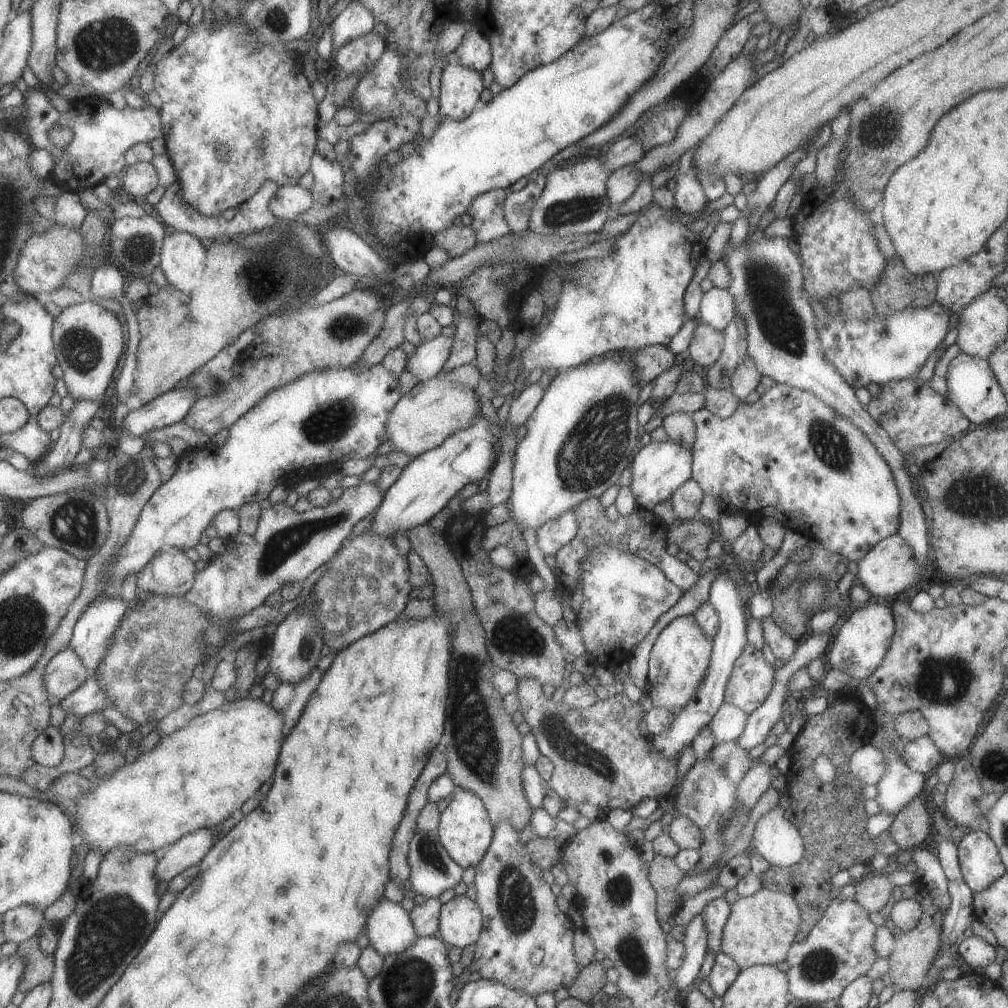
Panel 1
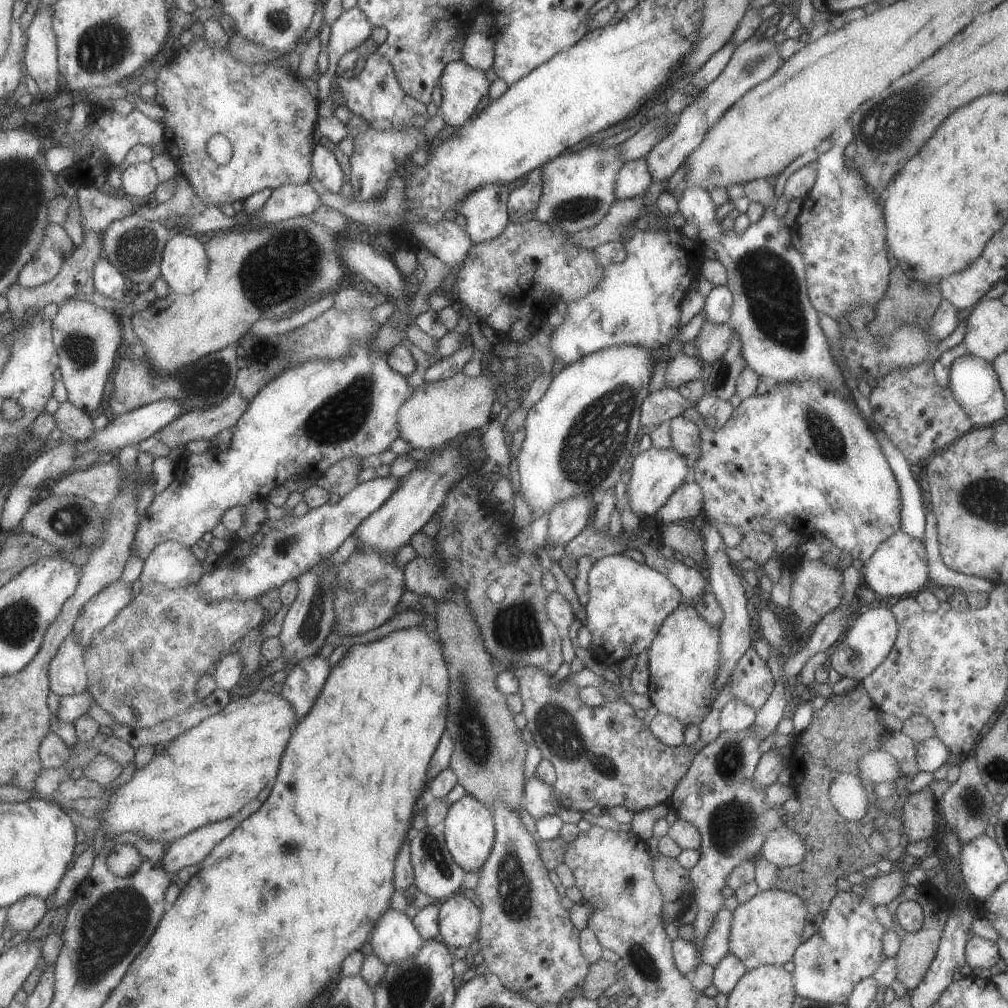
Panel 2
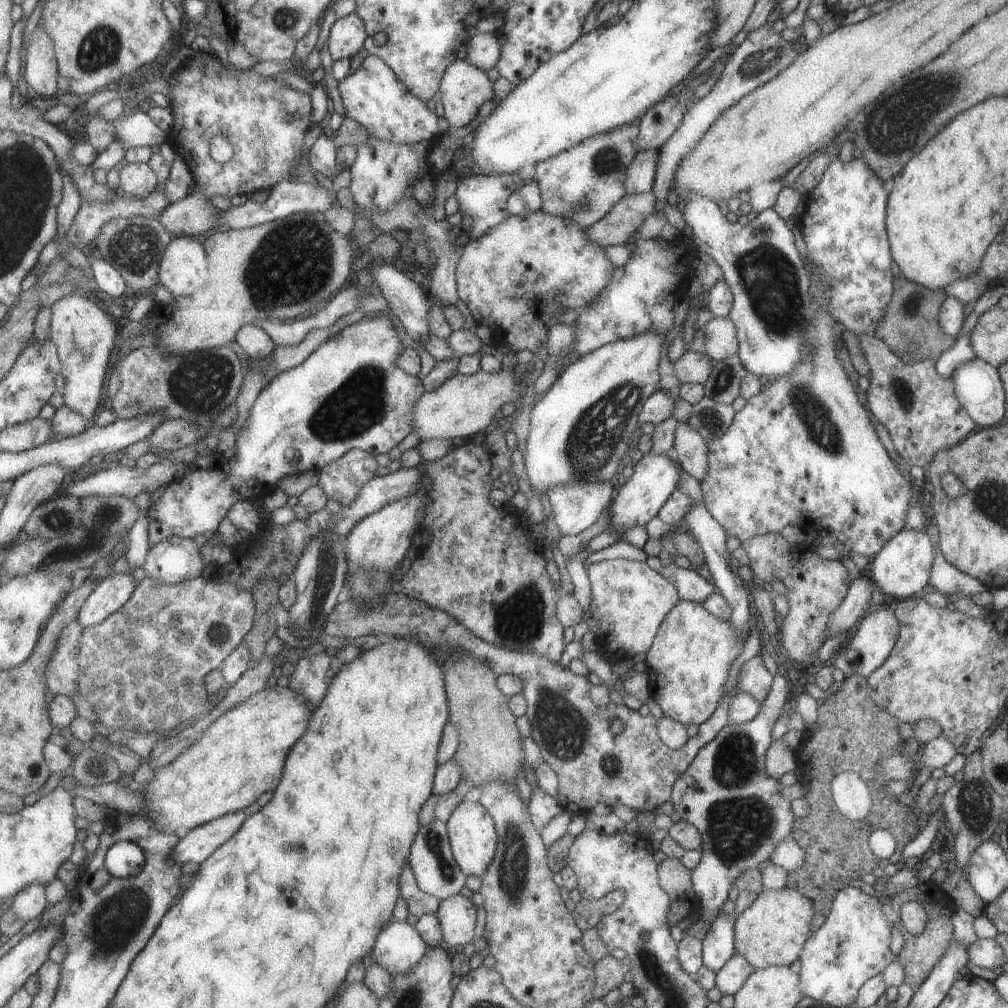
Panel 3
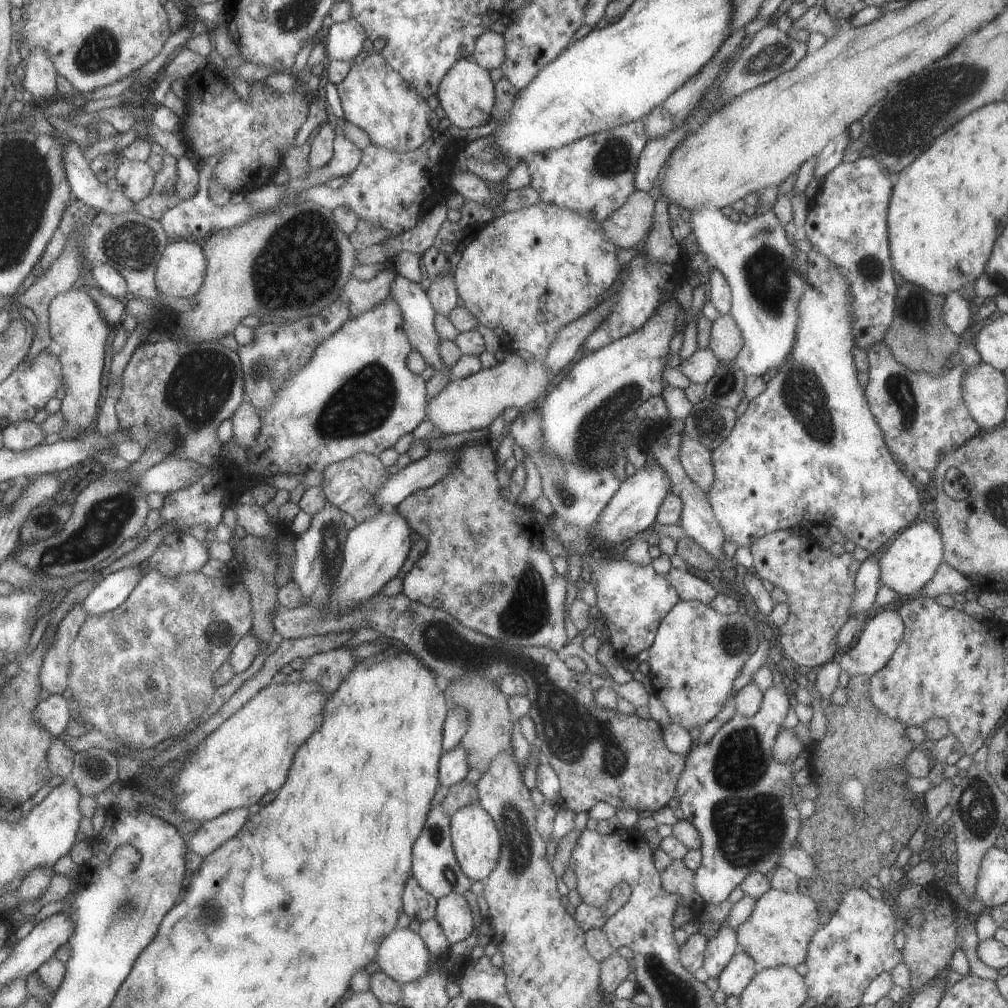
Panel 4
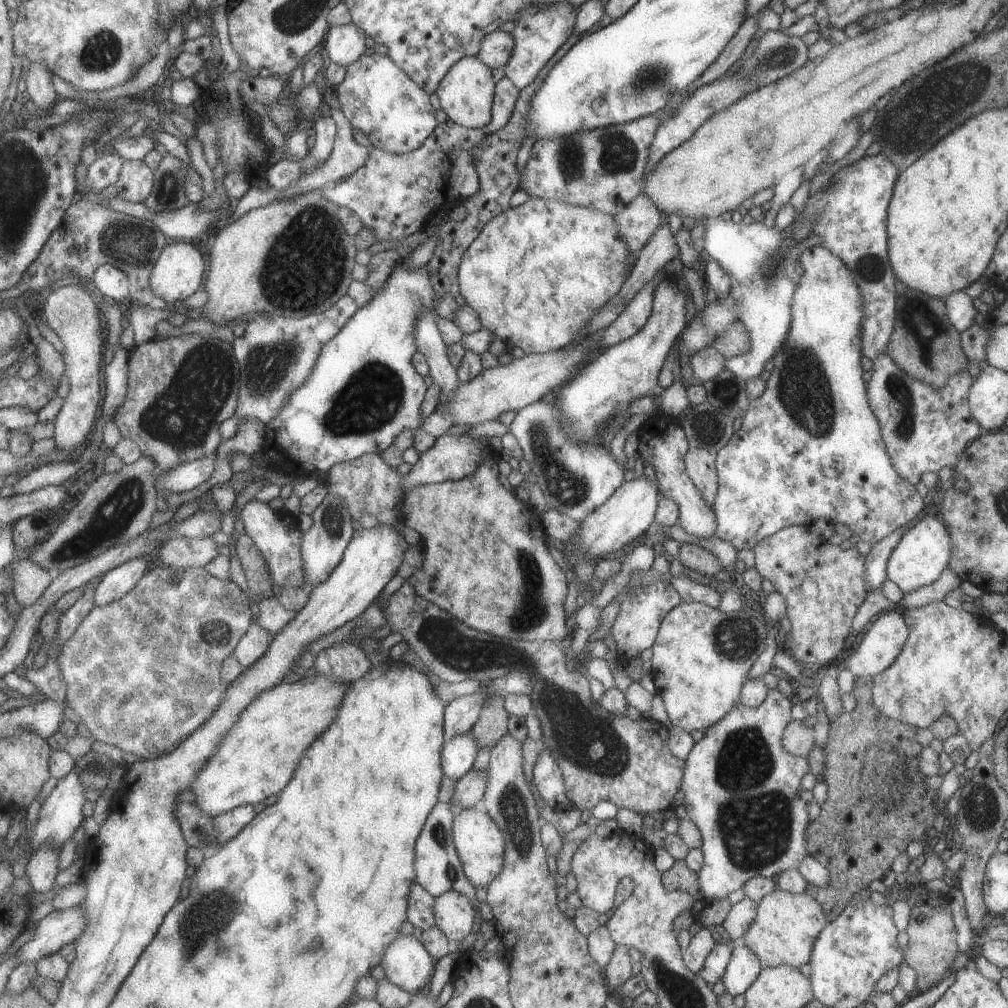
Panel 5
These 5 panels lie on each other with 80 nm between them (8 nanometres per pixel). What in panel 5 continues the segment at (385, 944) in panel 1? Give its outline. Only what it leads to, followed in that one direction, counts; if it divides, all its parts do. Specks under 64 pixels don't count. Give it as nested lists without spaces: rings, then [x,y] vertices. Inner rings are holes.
[[[399,934],[385,947],[380,966],[391,984],[411,994],[427,989],[435,962],[420,940]]]

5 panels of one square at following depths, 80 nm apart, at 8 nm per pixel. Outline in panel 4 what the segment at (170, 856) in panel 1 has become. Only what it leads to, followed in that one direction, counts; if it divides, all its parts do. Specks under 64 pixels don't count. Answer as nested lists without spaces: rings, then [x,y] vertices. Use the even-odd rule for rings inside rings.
[[[239,807],[202,822],[198,831],[187,838],[189,851],[197,853],[201,858],[214,851],[220,844],[236,836],[239,829],[247,822],[247,807]]]

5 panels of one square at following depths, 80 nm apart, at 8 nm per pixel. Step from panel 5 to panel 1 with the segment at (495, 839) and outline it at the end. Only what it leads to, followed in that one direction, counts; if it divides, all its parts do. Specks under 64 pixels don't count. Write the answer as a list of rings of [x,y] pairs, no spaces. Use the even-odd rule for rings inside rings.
[[[460,788],[452,794],[447,808],[439,814],[436,834],[453,862],[463,870],[469,866],[475,870],[491,843],[493,830],[481,800],[475,794]]]

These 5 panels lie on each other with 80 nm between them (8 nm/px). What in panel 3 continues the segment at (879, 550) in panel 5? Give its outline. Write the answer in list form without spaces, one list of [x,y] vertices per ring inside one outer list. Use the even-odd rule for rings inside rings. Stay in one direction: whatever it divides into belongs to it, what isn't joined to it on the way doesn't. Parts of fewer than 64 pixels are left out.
[[[867,569],[861,570],[861,574],[850,583],[843,602],[829,614],[827,628],[825,628],[825,640],[829,636],[835,636],[839,632],[850,632],[855,624],[865,615],[872,605],[871,593],[875,590],[873,584],[866,575]]]

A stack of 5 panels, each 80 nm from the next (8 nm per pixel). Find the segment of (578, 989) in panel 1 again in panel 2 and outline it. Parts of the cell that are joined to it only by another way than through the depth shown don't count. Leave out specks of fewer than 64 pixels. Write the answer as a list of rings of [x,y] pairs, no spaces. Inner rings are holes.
[[[601,958],[589,964],[585,978],[583,978],[580,996],[595,1000],[601,997],[603,991],[618,980],[615,974],[617,971],[613,963]]]

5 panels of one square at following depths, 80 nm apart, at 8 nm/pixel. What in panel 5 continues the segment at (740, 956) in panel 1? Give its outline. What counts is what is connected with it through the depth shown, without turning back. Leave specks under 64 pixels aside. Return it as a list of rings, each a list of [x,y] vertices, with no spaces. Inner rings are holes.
[[[776,888],[756,902],[756,917],[738,943],[749,947],[763,969],[779,965],[798,968],[810,961],[813,943],[827,923],[822,906],[814,898],[805,893],[793,894]]]

